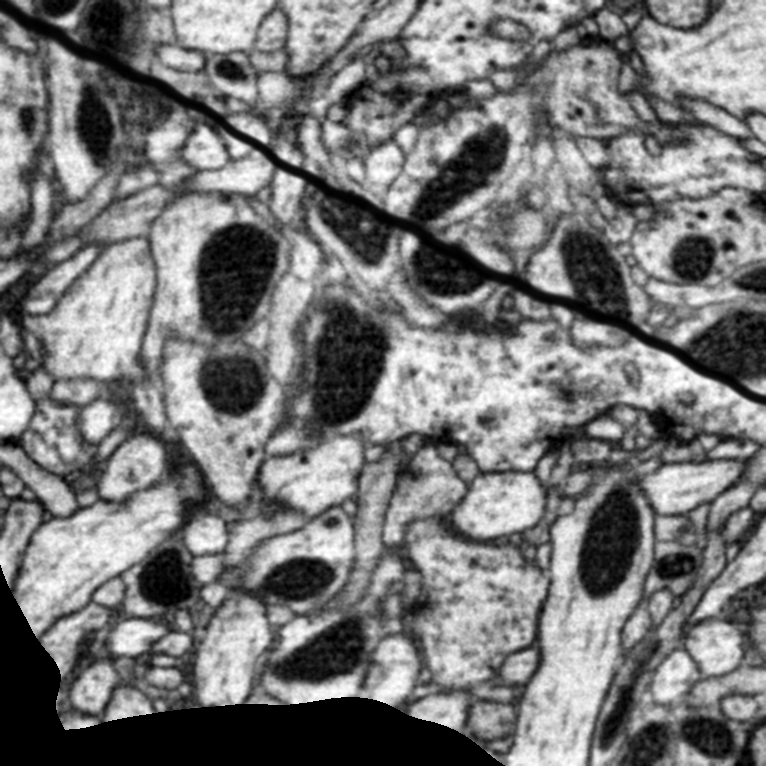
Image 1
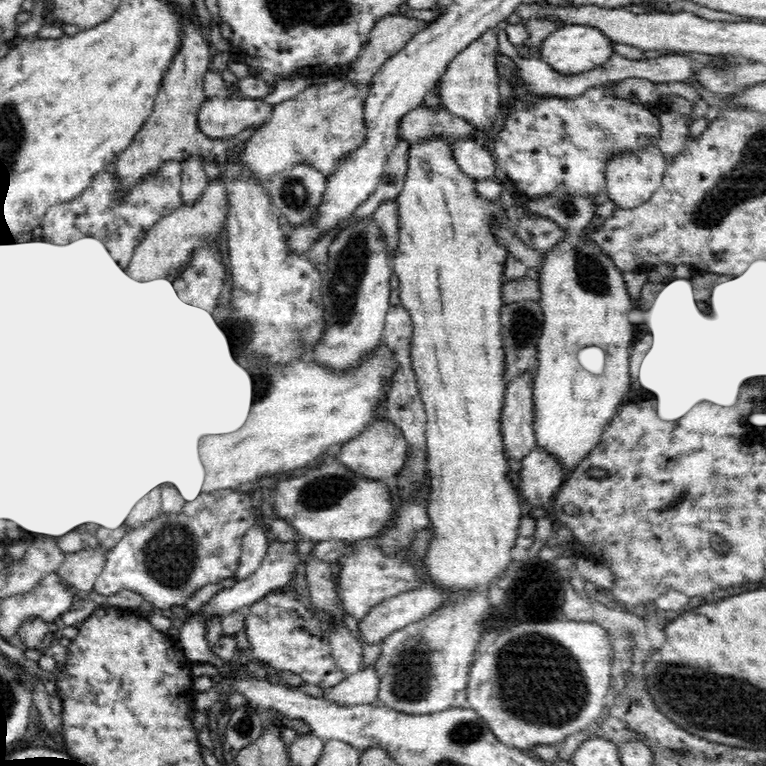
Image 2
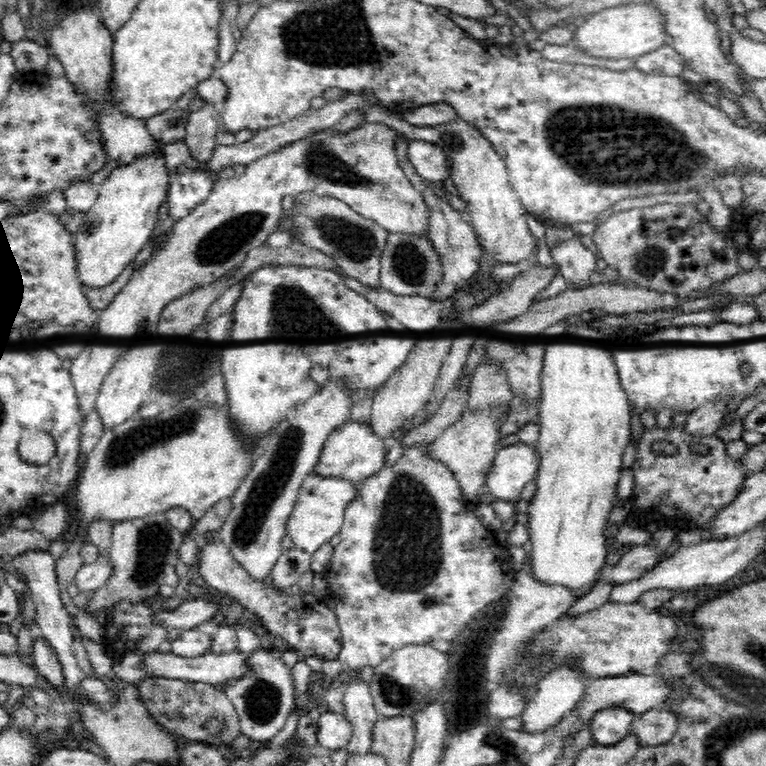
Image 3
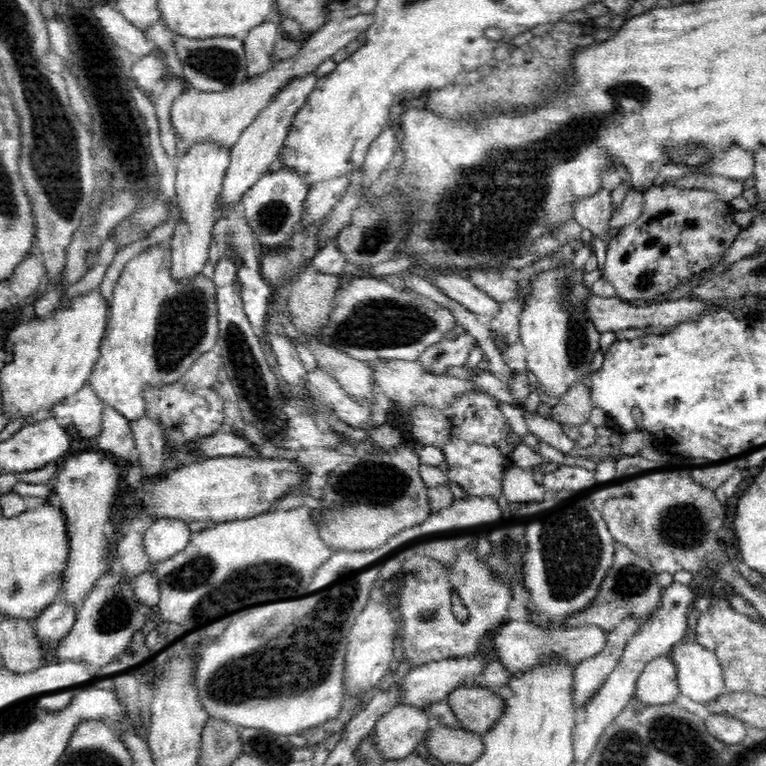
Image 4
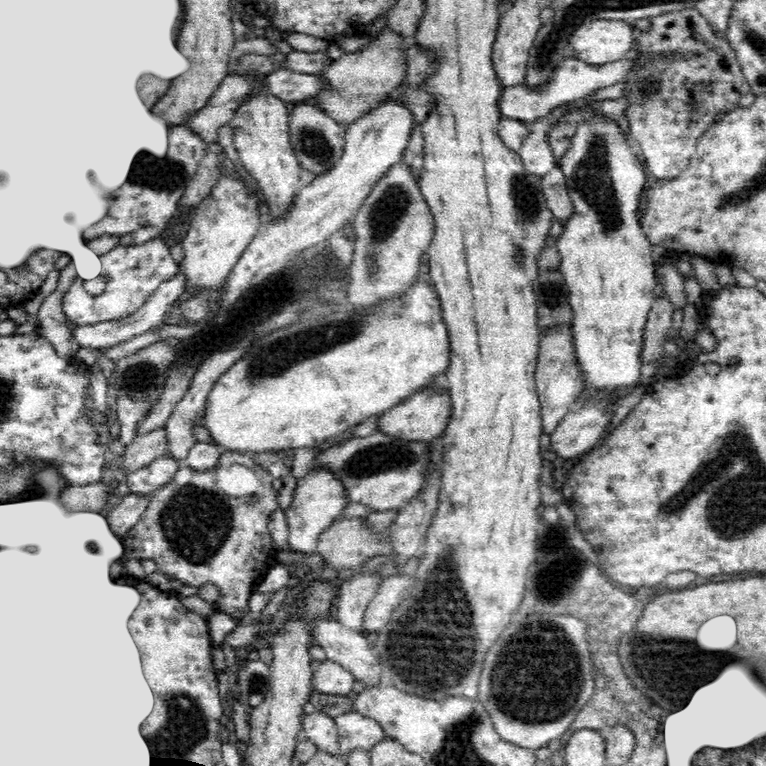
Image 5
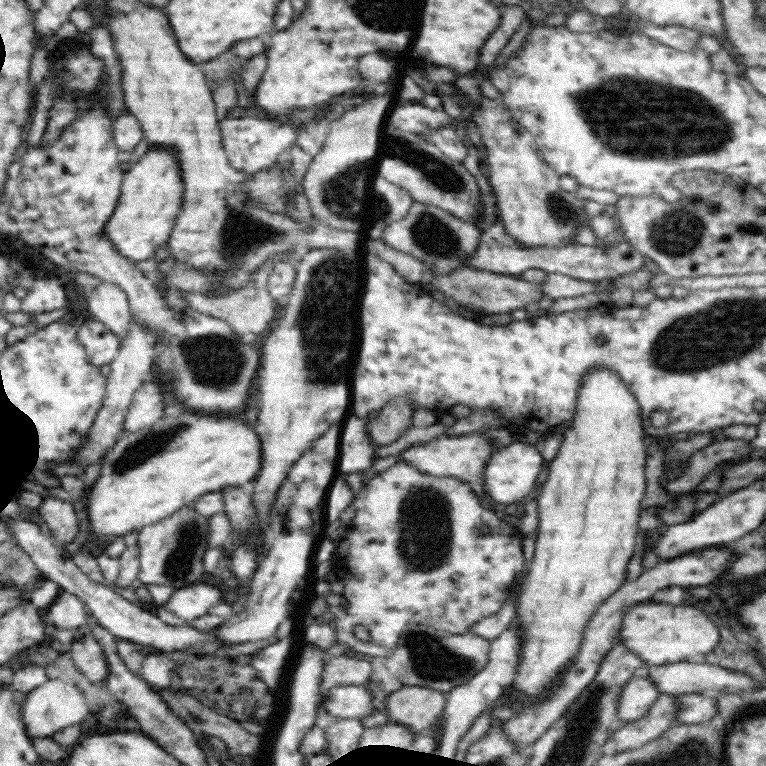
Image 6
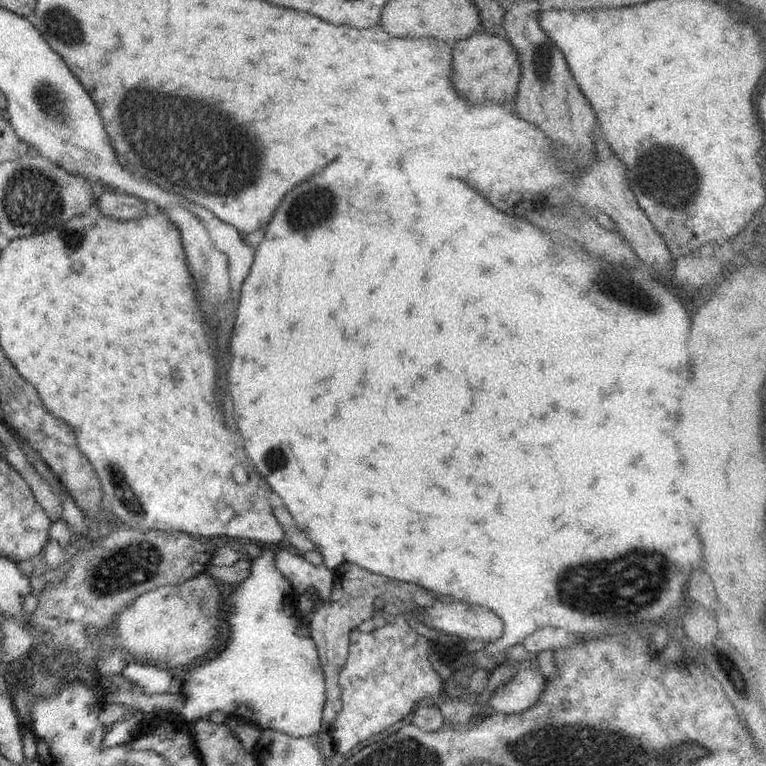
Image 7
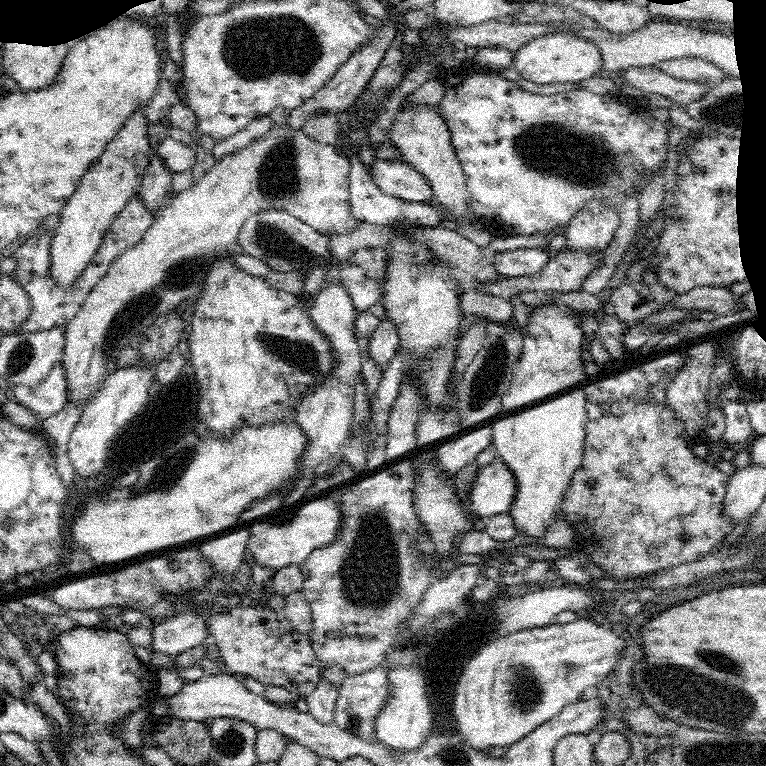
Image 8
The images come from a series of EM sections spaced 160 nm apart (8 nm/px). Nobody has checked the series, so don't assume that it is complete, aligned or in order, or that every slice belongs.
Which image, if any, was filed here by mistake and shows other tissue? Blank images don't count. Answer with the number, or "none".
7

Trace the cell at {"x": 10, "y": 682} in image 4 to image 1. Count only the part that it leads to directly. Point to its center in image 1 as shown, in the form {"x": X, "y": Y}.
{"x": 132, "y": 638}

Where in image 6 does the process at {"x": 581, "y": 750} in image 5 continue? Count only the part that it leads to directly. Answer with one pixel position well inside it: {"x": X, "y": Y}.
{"x": 641, "y": 693}

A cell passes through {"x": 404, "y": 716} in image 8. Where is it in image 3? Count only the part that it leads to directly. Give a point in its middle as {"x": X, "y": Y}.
{"x": 431, "y": 724}

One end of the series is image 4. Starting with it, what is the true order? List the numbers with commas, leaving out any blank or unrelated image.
4, 1, 6, 3, 8, 2, 5

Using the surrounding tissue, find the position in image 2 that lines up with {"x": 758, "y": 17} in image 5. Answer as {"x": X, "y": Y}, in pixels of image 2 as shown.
{"x": 707, "y": 34}

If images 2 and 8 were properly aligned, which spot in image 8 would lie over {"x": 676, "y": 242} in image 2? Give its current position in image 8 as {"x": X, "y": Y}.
{"x": 634, "y": 265}

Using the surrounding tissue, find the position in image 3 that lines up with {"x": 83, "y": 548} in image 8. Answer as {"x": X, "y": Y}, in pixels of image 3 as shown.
{"x": 109, "y": 484}

